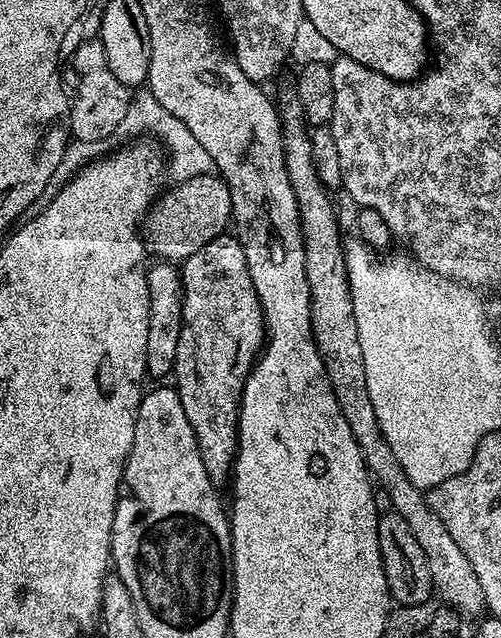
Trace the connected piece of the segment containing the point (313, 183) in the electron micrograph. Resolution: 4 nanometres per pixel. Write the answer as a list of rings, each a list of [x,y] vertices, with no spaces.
[[[294,89],[281,91],[279,98],[277,94],[277,102],[279,118],[283,122],[283,151],[289,184],[293,184],[293,192],[299,201],[299,222],[303,225],[305,272],[309,276],[311,289],[311,323],[315,329],[315,343],[329,376],[329,384],[337,396],[337,404],[341,404],[341,413],[345,420],[349,420],[357,444],[363,449],[368,471],[382,490],[389,492],[391,510],[402,516],[405,524],[409,524],[409,529],[413,531],[417,544],[421,544],[421,552],[425,552],[425,564],[429,564],[434,593],[446,605],[458,610],[464,619],[478,619],[478,614],[485,610],[485,592],[481,592],[481,583],[477,581],[477,572],[473,572],[473,564],[469,564],[457,540],[449,536],[449,528],[441,524],[441,516],[437,516],[437,512],[433,512],[427,503],[427,494],[418,490],[413,480],[405,476],[405,468],[401,468],[397,456],[393,456],[393,448],[389,448],[389,442],[377,424],[377,412],[373,412],[373,400],[369,400],[369,384],[365,380],[365,359],[361,352],[361,336],[357,336],[357,316],[353,316],[356,299],[351,295],[347,254],[343,251],[339,218],[331,203],[332,195],[319,179],[307,119],[303,117],[303,109]]]

